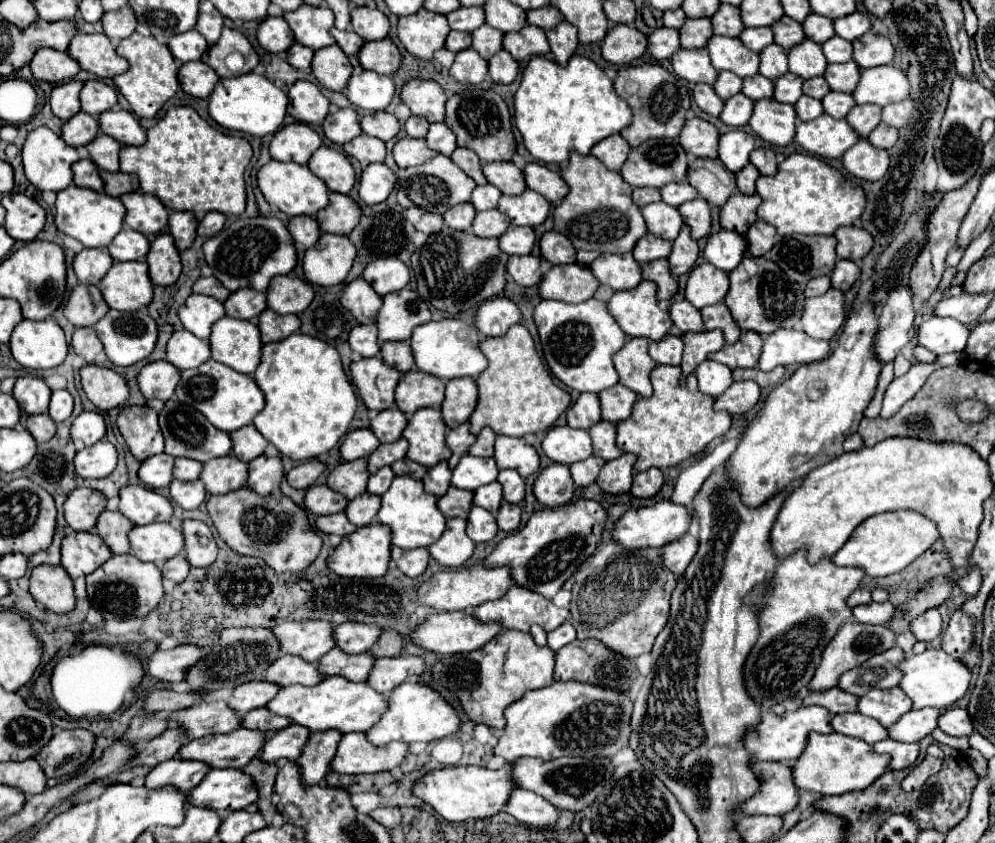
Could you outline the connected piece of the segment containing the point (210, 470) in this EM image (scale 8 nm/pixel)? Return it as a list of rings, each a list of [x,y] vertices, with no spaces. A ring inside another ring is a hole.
[[[234,454],[214,458],[204,464],[200,480],[204,482],[208,494],[224,494],[246,484],[248,464],[240,458],[234,458]]]

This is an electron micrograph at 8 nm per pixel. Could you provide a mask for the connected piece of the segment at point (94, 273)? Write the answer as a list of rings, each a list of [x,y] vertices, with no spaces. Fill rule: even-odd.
[[[84,248],[74,258],[74,272],[76,272],[78,280],[84,284],[98,284],[106,276],[106,272],[112,264],[114,264],[114,260],[104,250]]]

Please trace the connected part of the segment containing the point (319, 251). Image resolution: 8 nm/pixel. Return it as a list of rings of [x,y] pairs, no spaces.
[[[322,234],[320,242],[316,242],[316,246],[306,250],[304,254],[304,276],[308,282],[318,284],[318,286],[342,284],[354,264],[354,258],[356,258],[356,246],[346,236]]]

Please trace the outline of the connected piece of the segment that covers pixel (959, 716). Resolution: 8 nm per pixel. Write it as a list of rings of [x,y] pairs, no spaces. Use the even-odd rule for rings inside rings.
[[[946,708],[942,710],[938,718],[938,728],[944,730],[950,736],[968,736],[972,730],[968,730],[968,712],[964,708]]]

